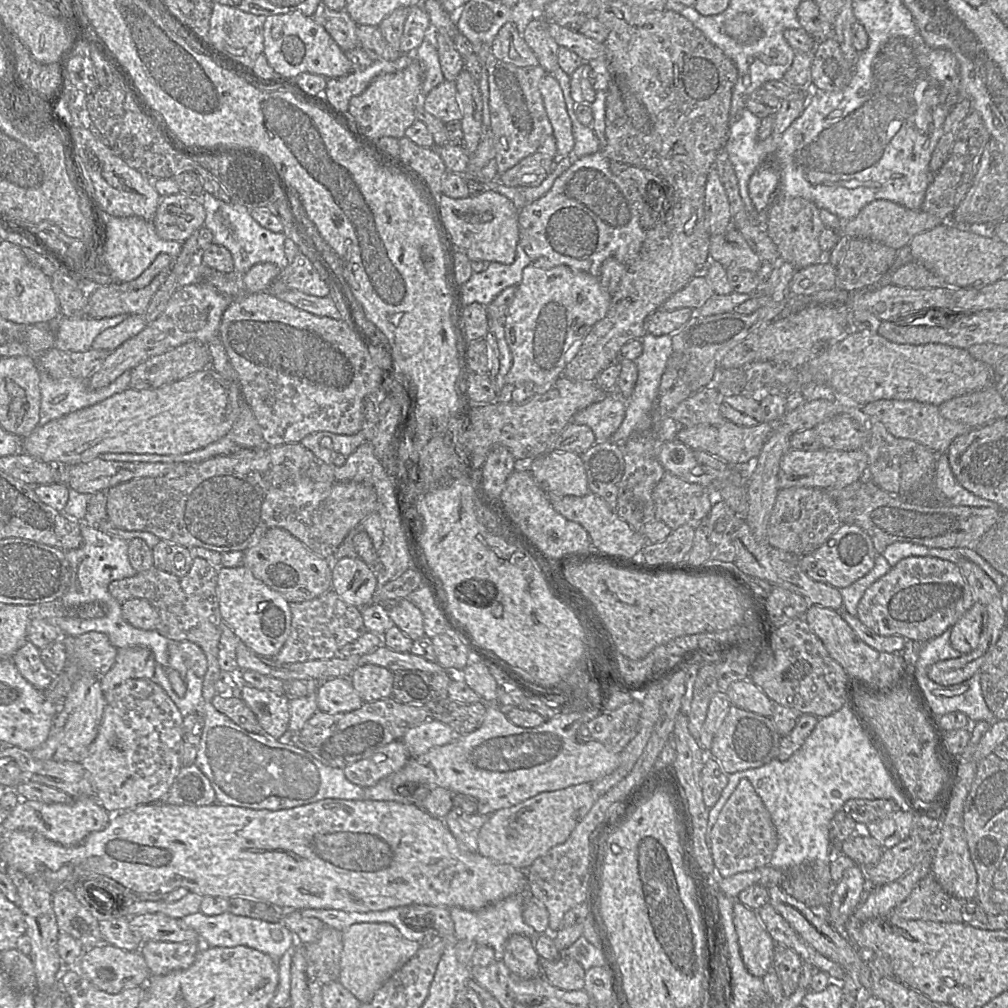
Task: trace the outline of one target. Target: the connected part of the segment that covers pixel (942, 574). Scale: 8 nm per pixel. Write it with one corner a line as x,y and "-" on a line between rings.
910,556
871,584
857,607
857,617
881,636
899,635
923,644
951,628
975,603
959,566
936,557

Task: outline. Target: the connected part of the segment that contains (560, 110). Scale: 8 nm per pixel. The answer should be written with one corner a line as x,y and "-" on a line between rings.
547,73
542,77
539,89
553,128
557,148
555,158
562,158
568,155
574,146
572,123
567,112
562,88
554,75

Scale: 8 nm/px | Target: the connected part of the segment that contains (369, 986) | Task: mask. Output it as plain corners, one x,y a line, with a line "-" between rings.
364,922
342,931
343,949
338,981
361,1003
370,1002
378,989
419,950
420,944
406,938
395,926

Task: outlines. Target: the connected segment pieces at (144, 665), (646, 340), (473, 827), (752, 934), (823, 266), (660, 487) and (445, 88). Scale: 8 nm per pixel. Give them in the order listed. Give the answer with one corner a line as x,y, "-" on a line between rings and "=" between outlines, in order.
146,647
119,648
112,667
100,678
103,692
110,691
128,679
152,679
156,661
152,651
=
646,333
641,339
643,351
642,354
634,360
637,367
637,381
633,392
625,400
625,417
620,427
612,434
608,441
621,444
633,434
645,433
656,427
655,410
657,406
659,385
662,375
665,372
668,359
672,354
672,335
654,336
=
453,807
443,822
463,848
476,853
479,831
491,816
465,814
460,808
=
737,899
733,906
733,922
746,969
751,975
763,978
772,965
775,942
755,911
=
826,261
799,269
788,286
790,296
812,295
833,289
836,286
836,274
837,268
=
665,472
652,491
656,519
675,530
683,525
696,529
715,501
711,489
689,483
=
444,79
424,97
423,105
428,113
444,124
461,121
463,117
455,81

